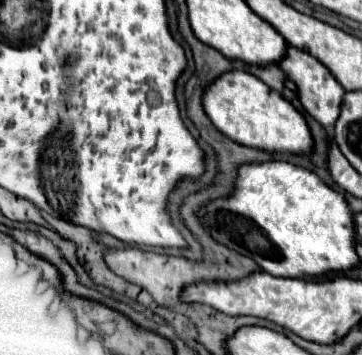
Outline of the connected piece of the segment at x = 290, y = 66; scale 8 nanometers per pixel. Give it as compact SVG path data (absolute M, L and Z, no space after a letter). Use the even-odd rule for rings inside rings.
M289 46L287 56L283 62L279 62L279 66L283 68L283 72L289 76L289 80L293 80L299 88L299 100L303 104L303 108L325 128L333 128L335 120L339 118L339 106L343 102L343 86L335 80L335 76L327 70L327 66L323 66L317 58L313 58L307 52L297 50L295 46Z

